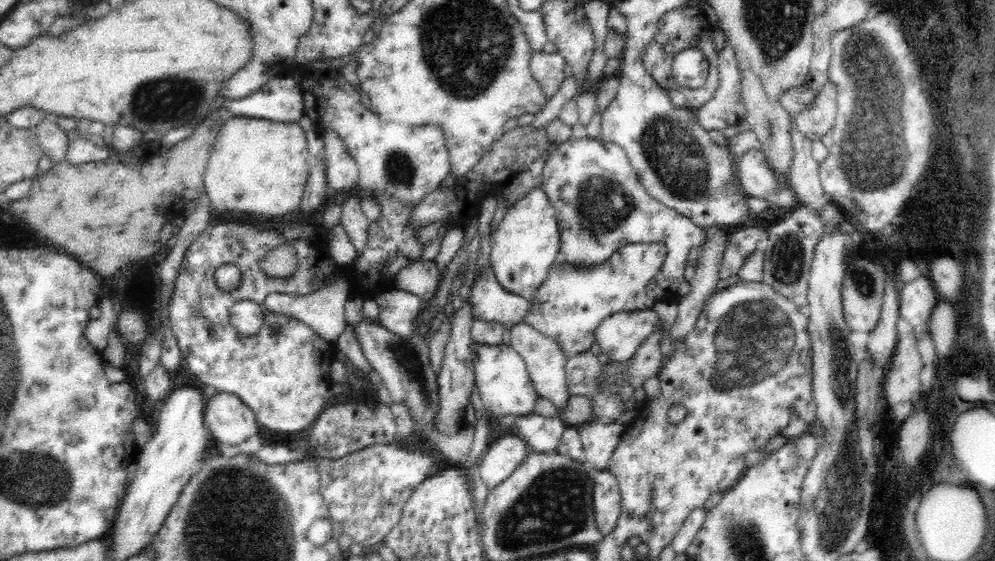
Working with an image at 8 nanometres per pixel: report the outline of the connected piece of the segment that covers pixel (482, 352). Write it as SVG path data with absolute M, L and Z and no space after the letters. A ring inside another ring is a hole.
M472 341L471 358L474 360L475 385L478 387L482 404L485 410L492 411L495 415L527 415L534 412L534 406L539 394L536 392L530 380L525 362L522 357L512 348L499 345L485 345Z

